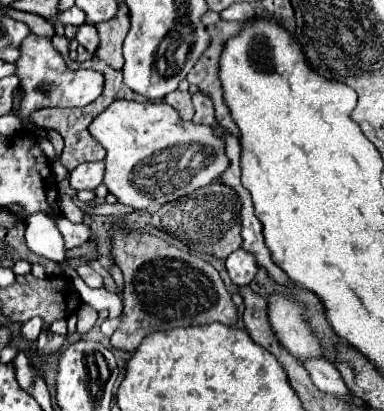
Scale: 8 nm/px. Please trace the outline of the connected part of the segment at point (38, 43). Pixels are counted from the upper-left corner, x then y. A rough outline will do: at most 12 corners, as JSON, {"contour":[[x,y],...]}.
{"contour":[[30,33],[16,75],[20,113],[84,107],[104,89],[100,71],[70,71],[50,37]]}

